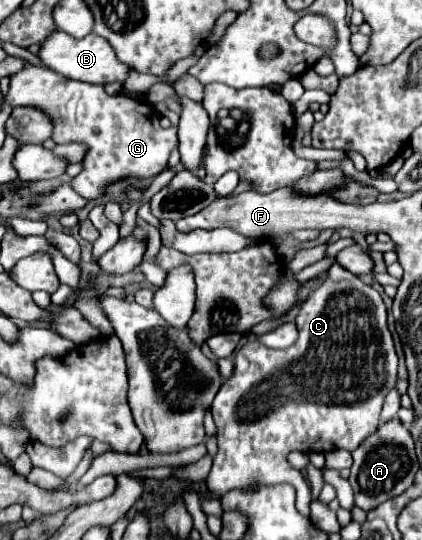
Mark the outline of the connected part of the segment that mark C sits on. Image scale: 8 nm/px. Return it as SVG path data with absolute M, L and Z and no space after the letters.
M338 263L328 269L320 287L316 287L312 295L308 295L308 299L300 305L296 323L298 339L288 349L266 349L264 345L252 341L236 351L234 371L220 387L210 407L218 433L218 453L214 455L214 465L206 485L216 495L224 495L230 489L244 489L254 483L290 483L296 489L296 509L308 519L310 487L304 475L290 467L286 455L290 451L354 451L364 441L364 437L376 431L380 423L384 397L396 385L398 355L394 351L394 339L386 323L386 307L380 293L374 287L362 283L360 277L352 275Z

